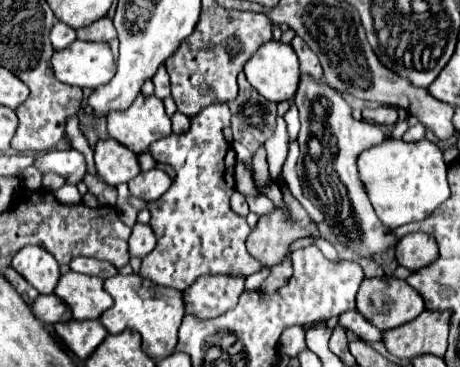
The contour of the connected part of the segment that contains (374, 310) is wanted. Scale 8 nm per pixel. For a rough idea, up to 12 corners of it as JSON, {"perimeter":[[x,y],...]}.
{"perimeter":[[364,279],[356,309],[380,331],[424,311],[402,279]]}

